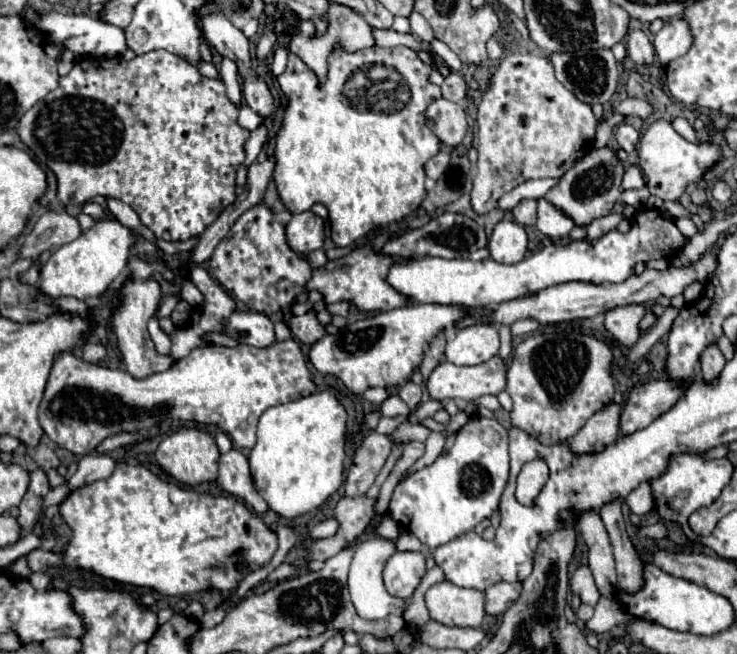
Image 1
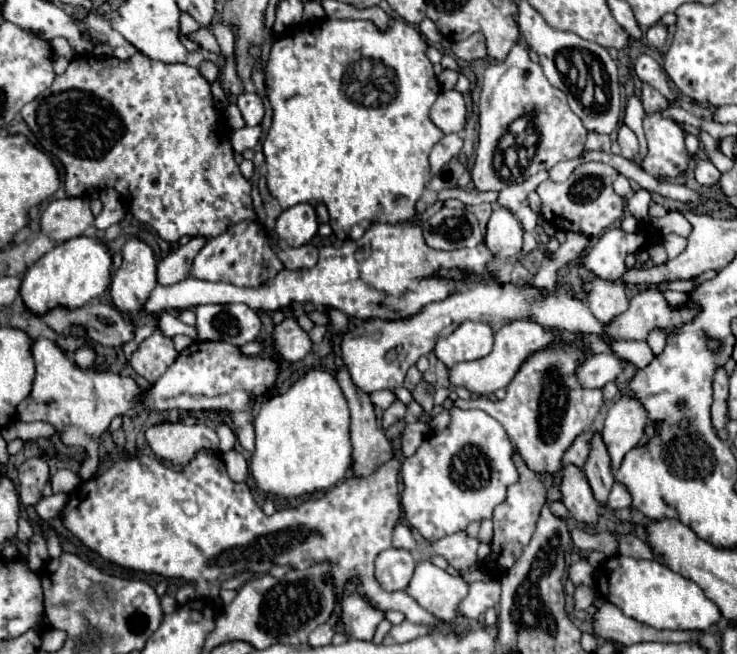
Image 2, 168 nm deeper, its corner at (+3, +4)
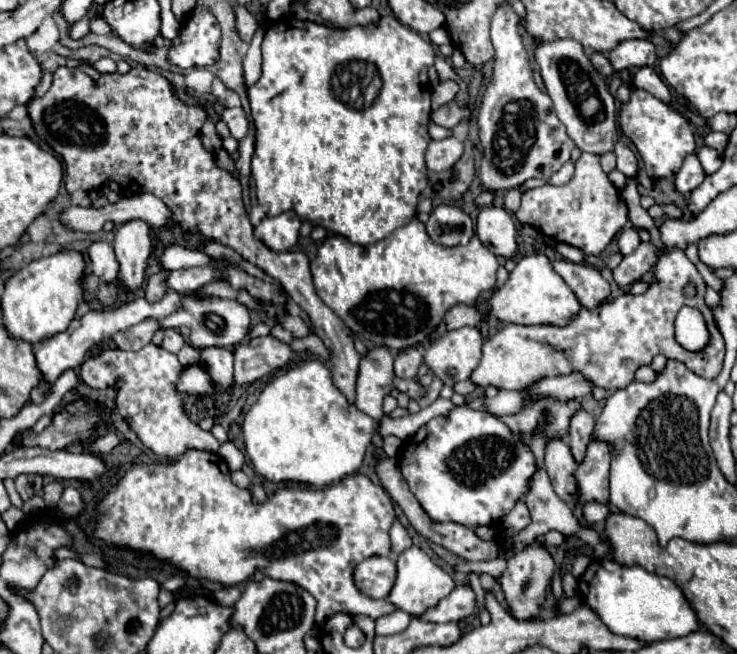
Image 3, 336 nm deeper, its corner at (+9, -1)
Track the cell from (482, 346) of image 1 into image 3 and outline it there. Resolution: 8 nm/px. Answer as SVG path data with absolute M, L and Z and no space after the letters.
M460 327L442 333L424 349L424 363L444 385L466 381L482 357L482 335L476 327Z

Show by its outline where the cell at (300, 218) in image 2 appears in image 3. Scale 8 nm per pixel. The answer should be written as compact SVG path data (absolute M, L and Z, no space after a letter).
M294 211L266 217L254 227L256 239L260 239L272 251L288 251L298 241L300 219Z

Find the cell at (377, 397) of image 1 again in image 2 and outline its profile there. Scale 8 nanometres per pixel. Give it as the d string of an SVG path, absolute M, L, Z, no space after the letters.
M378 390L378 392L372 392L372 394L370 394L370 400L372 400L374 406L386 410L386 408L396 400L396 396L394 396L390 390Z

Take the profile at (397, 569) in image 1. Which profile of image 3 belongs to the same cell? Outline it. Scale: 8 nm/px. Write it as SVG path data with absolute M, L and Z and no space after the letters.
M368 557L354 567L354 583L366 597L384 599L396 579L396 563L390 557Z

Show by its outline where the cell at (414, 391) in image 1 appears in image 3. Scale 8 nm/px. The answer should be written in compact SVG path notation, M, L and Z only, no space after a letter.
M410 347L400 353L394 353L394 373L404 379L414 379L422 363L422 349Z

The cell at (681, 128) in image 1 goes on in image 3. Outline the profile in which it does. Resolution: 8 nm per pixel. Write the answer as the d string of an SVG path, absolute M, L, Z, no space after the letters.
M692 153L692 155L686 157L684 165L682 165L680 171L676 173L674 187L676 187L676 191L680 191L680 193L690 193L690 191L694 191L694 189L704 181L704 177L706 177L706 173L704 173L698 157Z

